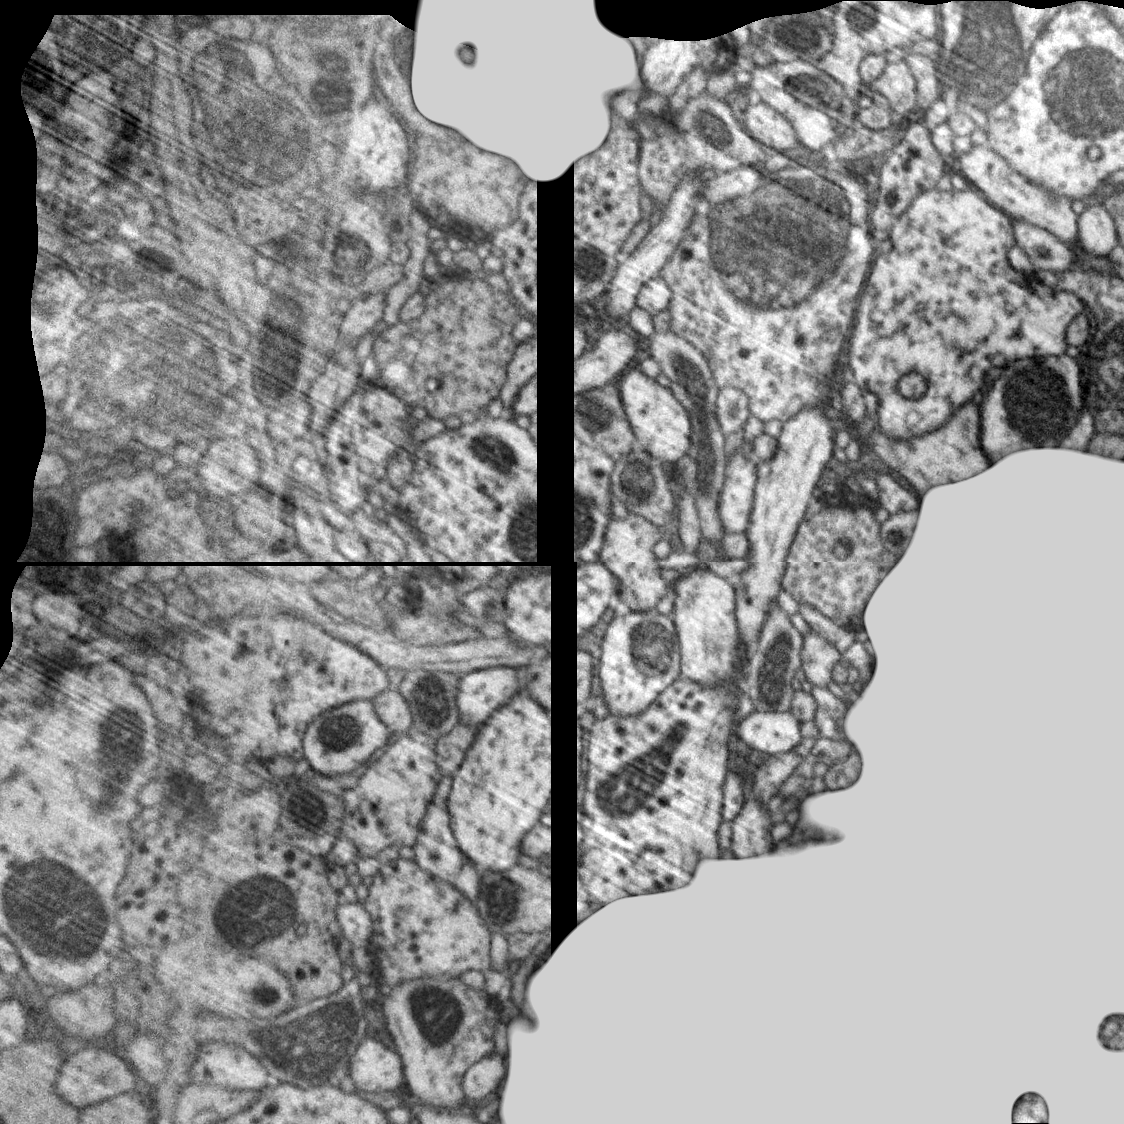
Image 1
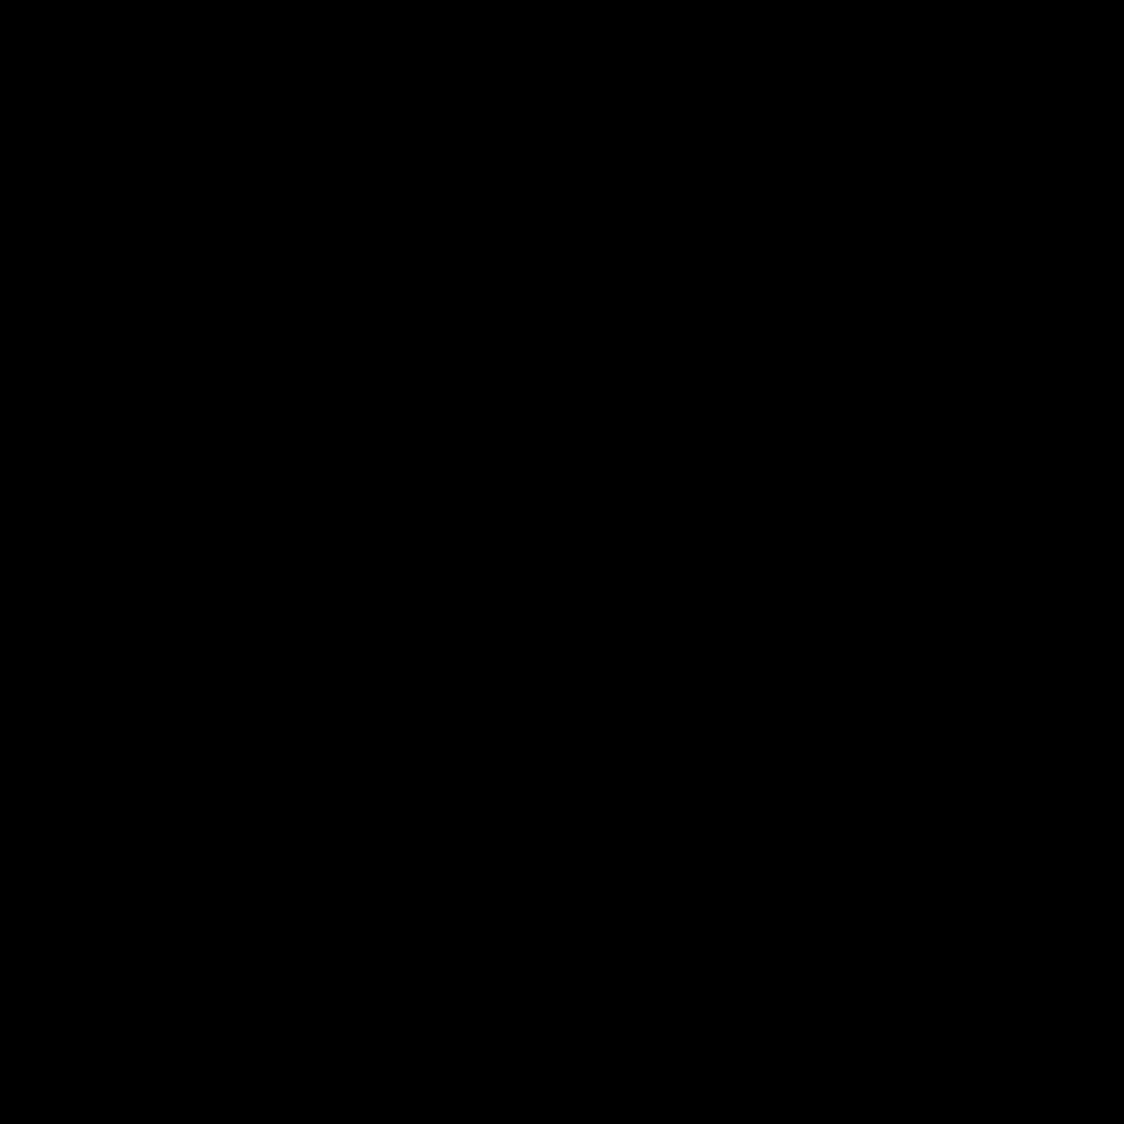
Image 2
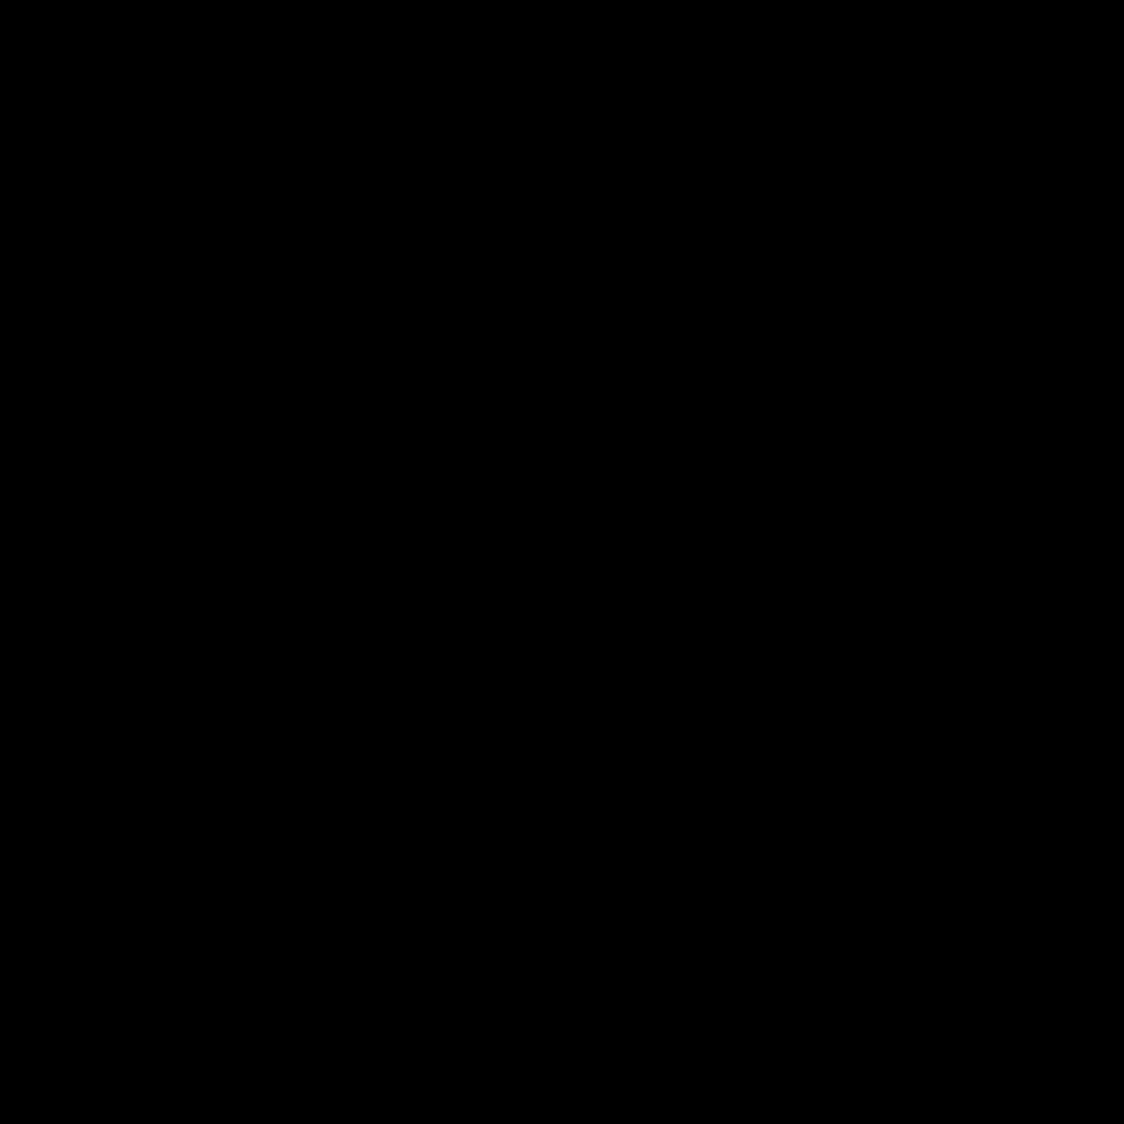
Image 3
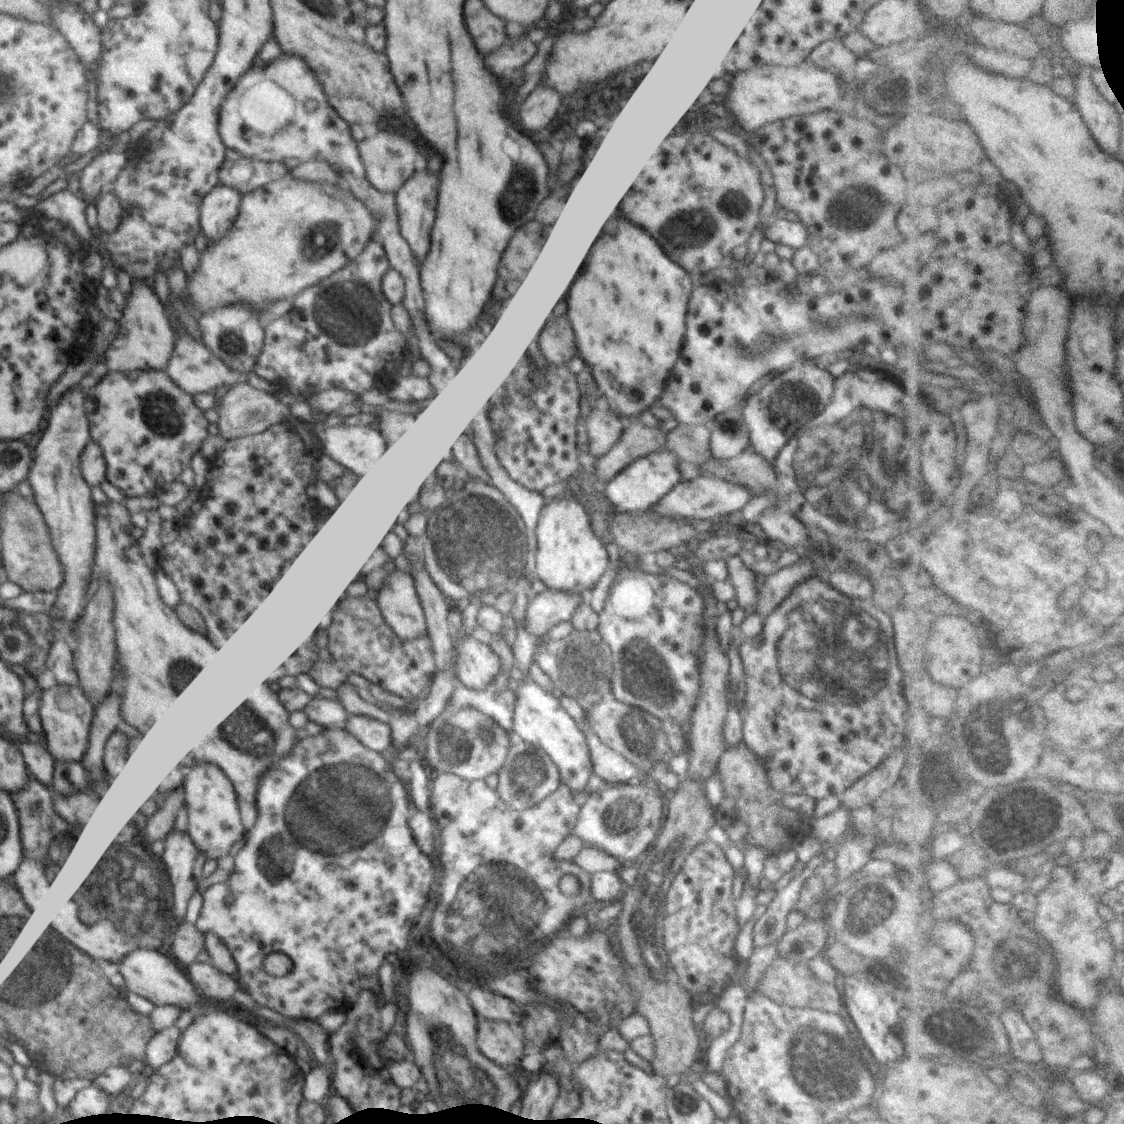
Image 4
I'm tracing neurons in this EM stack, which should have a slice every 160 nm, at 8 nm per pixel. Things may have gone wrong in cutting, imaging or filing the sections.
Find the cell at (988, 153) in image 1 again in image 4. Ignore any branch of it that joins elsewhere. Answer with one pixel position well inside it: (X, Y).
(154, 975)

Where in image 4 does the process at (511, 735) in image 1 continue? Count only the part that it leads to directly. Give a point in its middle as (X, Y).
(629, 305)

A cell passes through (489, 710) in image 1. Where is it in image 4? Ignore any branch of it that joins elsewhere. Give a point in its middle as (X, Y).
(641, 486)

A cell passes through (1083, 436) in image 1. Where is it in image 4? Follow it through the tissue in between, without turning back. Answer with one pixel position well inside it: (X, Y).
(185, 863)

